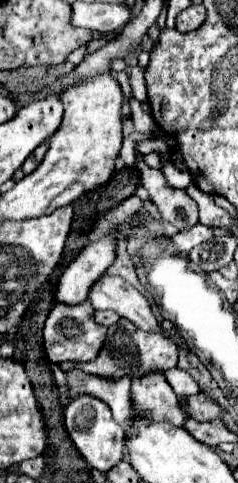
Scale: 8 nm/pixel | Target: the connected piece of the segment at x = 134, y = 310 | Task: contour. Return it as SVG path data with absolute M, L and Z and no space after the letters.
M109 274L101 276L101 280L97 280L97 284L93 284L93 288L89 292L89 300L95 310L113 310L121 318L135 324L139 330L159 332L165 338L169 338L171 342L175 342L179 350L187 350L185 340L175 338L177 332L167 332L153 316L147 298L137 288L127 284L123 278L109 276Z

